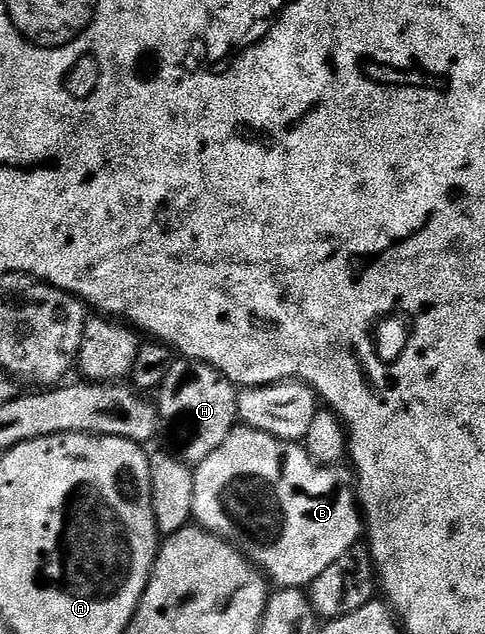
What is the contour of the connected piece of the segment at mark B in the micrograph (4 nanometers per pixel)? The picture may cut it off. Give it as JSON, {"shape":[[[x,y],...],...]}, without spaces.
{"shape":[[[239,424],[228,435],[228,439],[224,439],[224,443],[220,443],[220,447],[216,447],[216,451],[212,451],[212,455],[208,455],[208,459],[204,459],[194,469],[194,515],[193,520],[197,522],[201,528],[208,533],[217,533],[218,536],[226,538],[231,543],[238,543],[242,533],[255,533],[260,540],[266,545],[254,545],[248,549],[249,560],[253,561],[267,578],[275,586],[283,589],[302,589],[309,587],[327,567],[332,567],[332,563],[336,563],[336,559],[340,559],[340,555],[344,555],[354,545],[359,544],[360,538],[364,533],[364,517],[360,512],[359,502],[356,500],[356,489],[352,484],[352,473],[349,468],[342,469],[341,464],[319,464],[310,457],[304,444],[296,441],[281,441],[278,437],[260,431],[259,429],[251,429],[250,426]]]}

